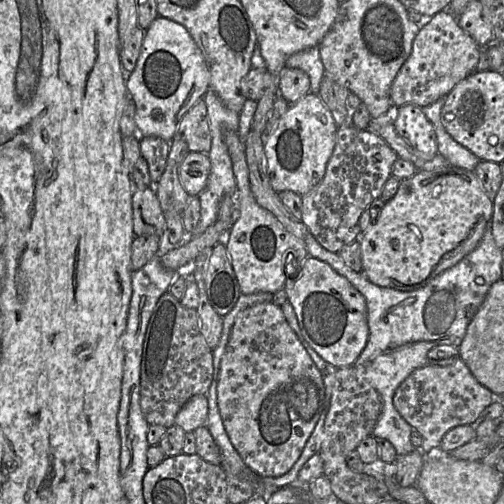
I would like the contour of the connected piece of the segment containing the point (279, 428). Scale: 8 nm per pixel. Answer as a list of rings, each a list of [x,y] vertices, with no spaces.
[[[272,302],[259,303],[247,307],[237,315],[232,326],[225,351],[221,357],[216,390],[219,413],[232,445],[244,461],[245,465],[261,477],[280,477],[293,467],[300,457],[308,438],[312,434],[315,425],[319,420],[325,399],[325,387],[321,373],[299,341],[295,332],[287,323],[281,308],[281,306],[277,306]]]

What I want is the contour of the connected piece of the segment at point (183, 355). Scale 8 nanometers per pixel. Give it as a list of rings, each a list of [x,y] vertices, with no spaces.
[[[169,291],[158,300],[144,337],[140,406],[149,425],[170,428],[182,406],[195,395],[207,395],[213,377],[213,355],[200,332],[196,309],[184,307]]]

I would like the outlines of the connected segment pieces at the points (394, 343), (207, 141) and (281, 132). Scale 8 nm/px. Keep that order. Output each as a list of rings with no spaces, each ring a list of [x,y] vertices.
[[[490,222],[478,245],[469,254],[423,288],[413,291],[400,291],[373,284],[363,273],[356,273],[349,268],[338,253],[323,248],[311,233],[306,236],[308,255],[328,263],[366,300],[369,337],[354,366],[358,375],[374,387],[382,399],[382,412],[372,436],[388,440],[394,446],[397,456],[415,450],[410,441],[413,428],[393,403],[397,388],[413,371],[428,364],[428,352],[433,347],[460,347],[467,327],[483,304],[491,285],[502,278],[502,248],[495,243]]]
[[[204,98],[196,102],[185,114],[175,138],[185,141],[190,152],[209,153],[212,145],[212,135]]]
[[[309,92],[298,102],[290,104],[278,128],[264,145],[273,190],[277,193],[292,191],[303,196],[315,188],[325,176],[337,133],[338,126],[332,113],[318,94]]]

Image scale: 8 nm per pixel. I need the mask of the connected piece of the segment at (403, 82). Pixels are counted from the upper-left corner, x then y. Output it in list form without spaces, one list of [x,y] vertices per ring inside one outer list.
[[[449,10],[432,16],[417,33],[411,54],[397,73],[390,91],[394,109],[407,104],[420,108],[446,97],[454,86],[477,70],[482,47],[459,25],[457,17]]]

